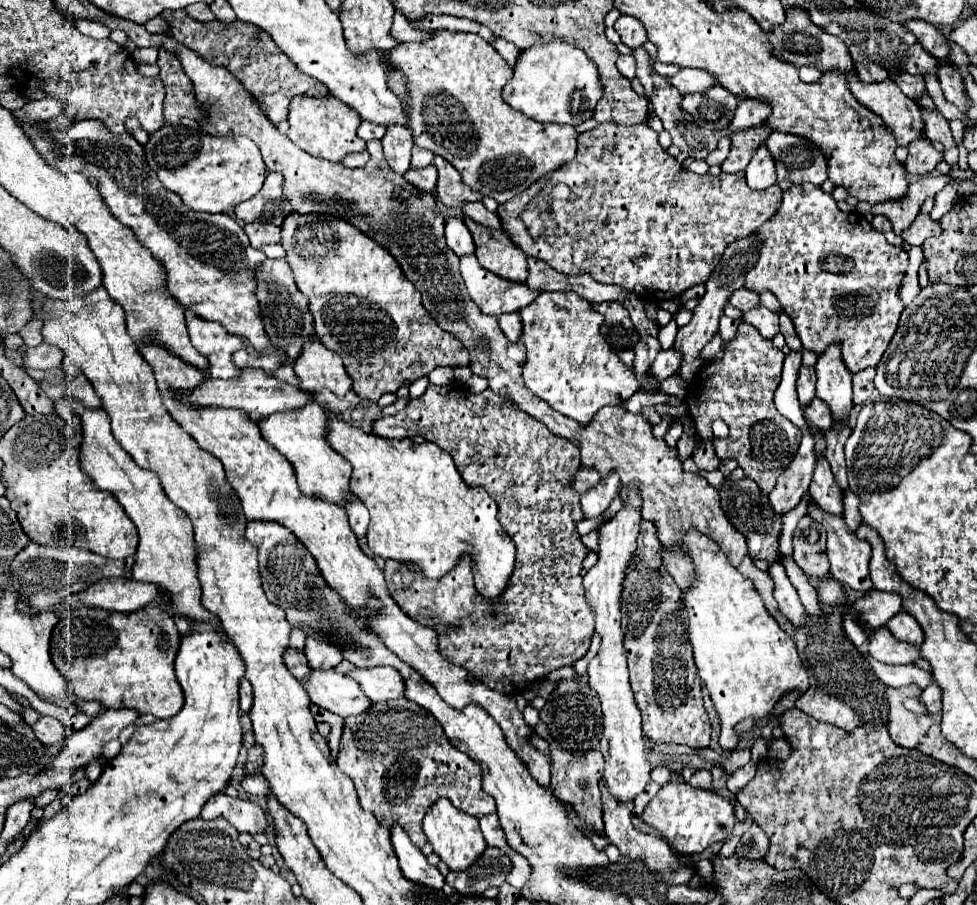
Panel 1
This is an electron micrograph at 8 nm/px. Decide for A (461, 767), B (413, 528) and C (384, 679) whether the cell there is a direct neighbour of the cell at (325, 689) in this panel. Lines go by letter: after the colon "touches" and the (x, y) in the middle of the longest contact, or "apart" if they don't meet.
A: touches (358, 714)
B: apart
C: touches (360, 687)

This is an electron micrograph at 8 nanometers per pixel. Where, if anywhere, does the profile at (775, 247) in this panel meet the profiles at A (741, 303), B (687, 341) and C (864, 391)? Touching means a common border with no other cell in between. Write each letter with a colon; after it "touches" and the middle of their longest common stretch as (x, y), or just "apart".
A: touches (751, 290)
B: touches (755, 261)
C: touches (863, 369)

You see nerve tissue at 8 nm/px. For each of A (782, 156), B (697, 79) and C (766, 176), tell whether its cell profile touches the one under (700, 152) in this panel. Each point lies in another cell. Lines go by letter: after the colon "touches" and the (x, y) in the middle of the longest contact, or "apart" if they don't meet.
A: apart
B: touches (673, 86)
C: apart

